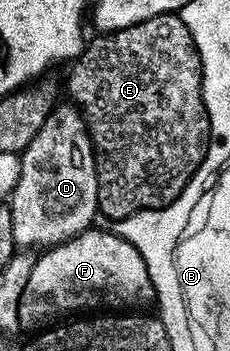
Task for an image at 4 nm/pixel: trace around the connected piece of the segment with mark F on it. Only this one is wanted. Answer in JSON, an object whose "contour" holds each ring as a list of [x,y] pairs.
{"contour":[[[111,229],[83,230],[78,236],[66,240],[62,244],[45,249],[39,259],[33,261],[30,280],[26,280],[26,292],[22,292],[22,300],[18,304],[18,320],[20,330],[39,332],[69,316],[80,316],[88,312],[140,312],[156,300],[156,289],[150,280],[150,272],[146,268],[146,260],[124,238],[113,234]]]}

